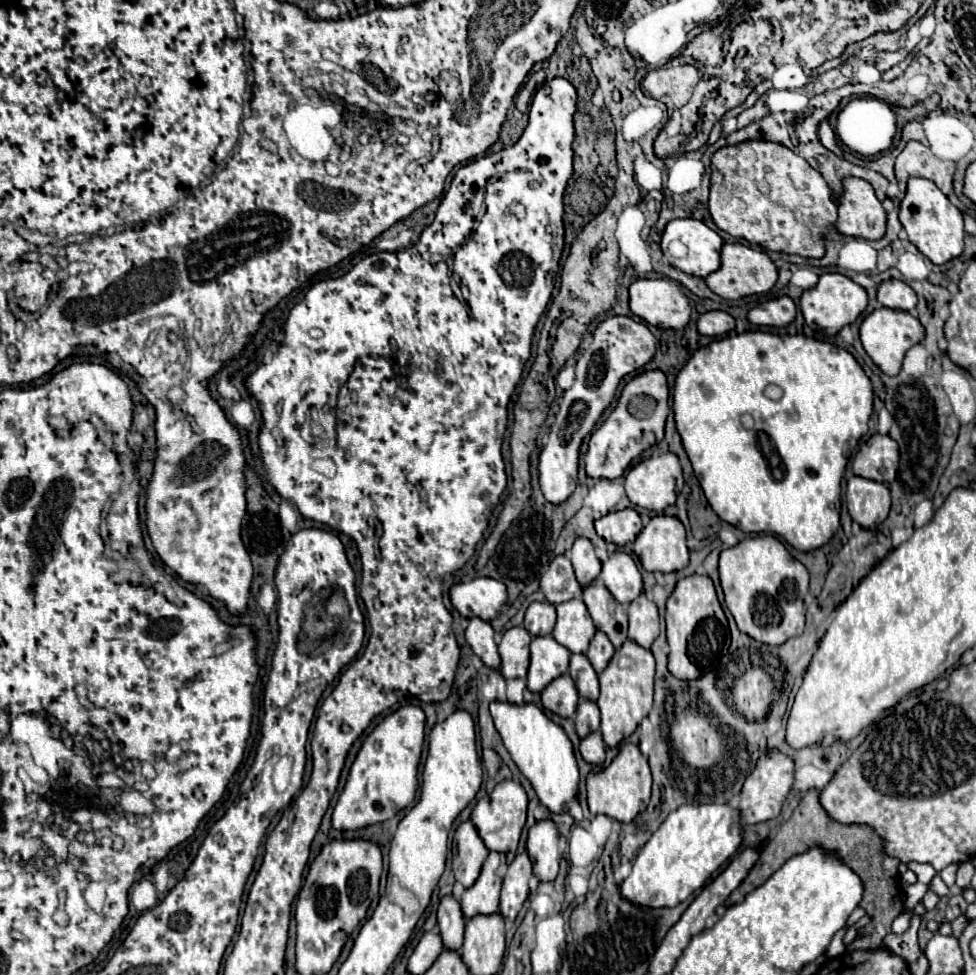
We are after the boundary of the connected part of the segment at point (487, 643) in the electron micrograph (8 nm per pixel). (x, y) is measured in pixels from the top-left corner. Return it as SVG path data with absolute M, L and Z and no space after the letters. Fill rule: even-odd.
M478 617L470 619L470 625L466 629L466 643L488 667L500 667L500 655L494 643L494 629L490 623L480 621Z

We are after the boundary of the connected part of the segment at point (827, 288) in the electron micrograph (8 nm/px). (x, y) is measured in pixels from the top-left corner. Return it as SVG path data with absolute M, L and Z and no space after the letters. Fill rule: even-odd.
M824 273L816 287L808 289L800 297L800 309L808 325L816 323L820 329L824 329L828 335L836 335L844 325L850 325L858 319L860 313L864 313L868 305L868 293L856 285L852 279L840 275L840 273Z

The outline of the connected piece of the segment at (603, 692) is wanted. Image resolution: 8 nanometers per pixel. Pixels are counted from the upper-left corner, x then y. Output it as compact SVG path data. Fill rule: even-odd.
M626 641L612 657L604 673L600 673L600 697L598 707L602 713L602 739L606 747L618 747L624 739L628 739L640 721L652 709L652 693L654 693L654 657L650 651L640 649L634 641Z

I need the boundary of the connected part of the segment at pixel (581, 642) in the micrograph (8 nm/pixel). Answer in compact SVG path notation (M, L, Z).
M572 599L556 607L558 619L552 637L564 645L570 653L586 653L588 645L596 633L590 613L582 599Z

